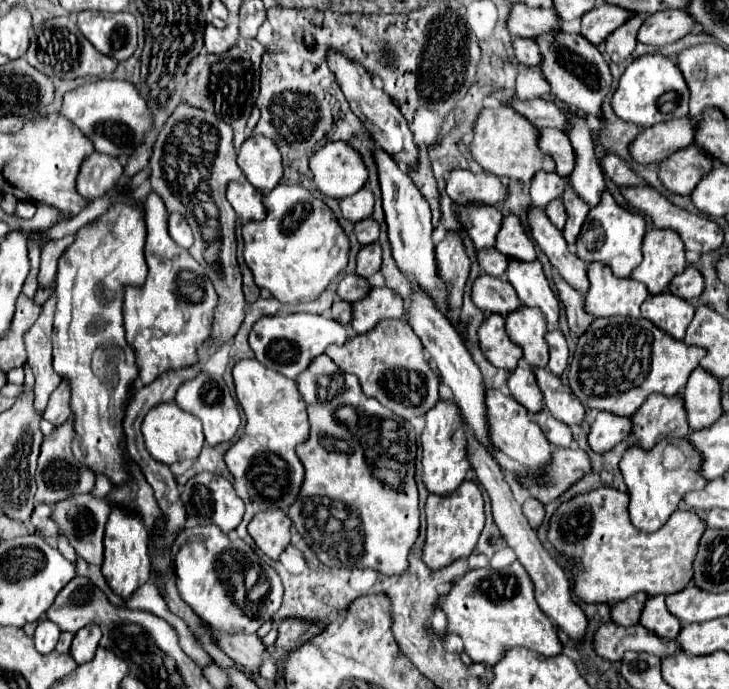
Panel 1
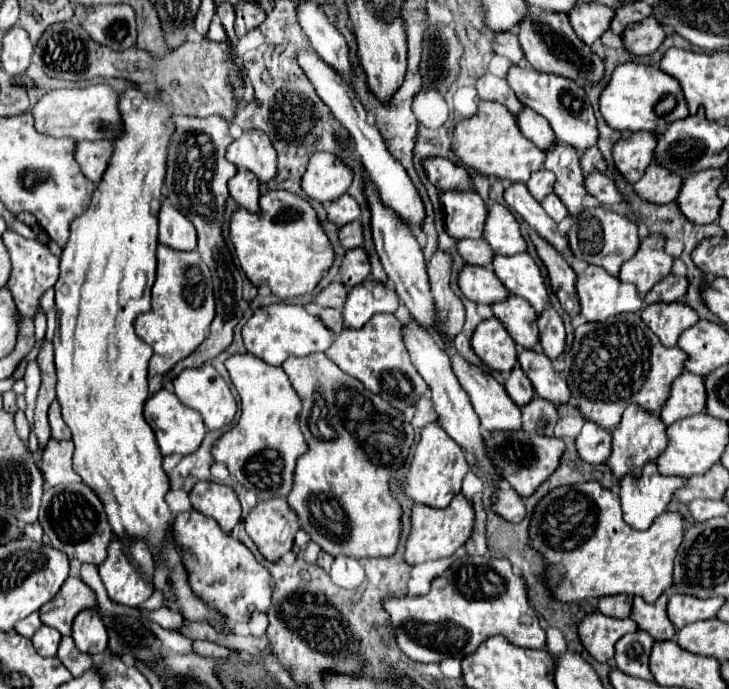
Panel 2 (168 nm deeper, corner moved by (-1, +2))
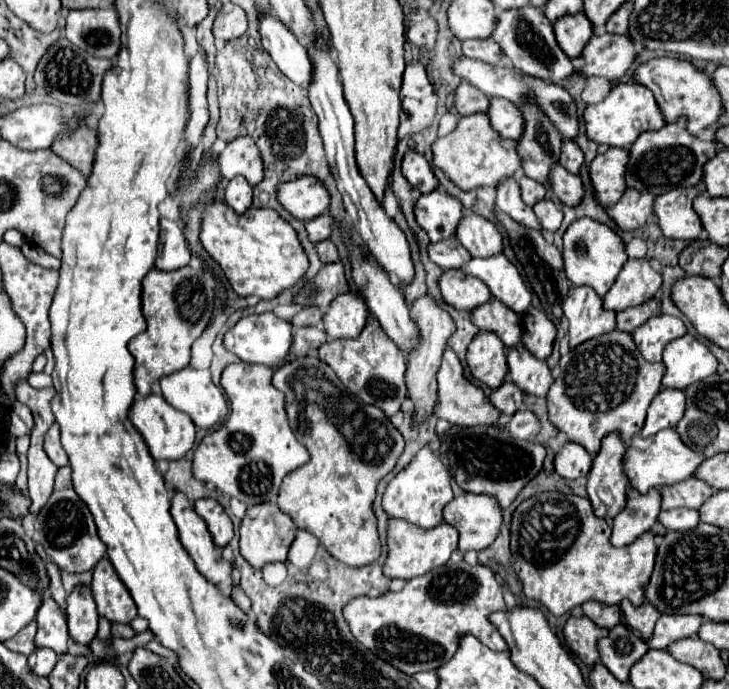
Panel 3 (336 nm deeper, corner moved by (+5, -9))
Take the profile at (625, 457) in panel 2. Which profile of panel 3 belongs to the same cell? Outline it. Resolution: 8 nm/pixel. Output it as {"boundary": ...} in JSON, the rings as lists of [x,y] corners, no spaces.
{"boundary":[[[608,433],[592,463],[586,491],[594,513],[604,519],[612,519],[626,507],[626,489],[630,483],[624,473],[626,449],[620,433]]]}

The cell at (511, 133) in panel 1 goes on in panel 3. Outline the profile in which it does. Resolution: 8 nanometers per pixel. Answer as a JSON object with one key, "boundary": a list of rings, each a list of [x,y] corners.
{"boundary":[[[474,113],[468,117],[460,117],[458,127],[442,137],[436,139],[432,145],[434,153],[434,165],[440,167],[460,189],[470,191],[478,187],[496,187],[502,179],[512,177],[520,167],[520,155],[518,155],[518,143],[502,139],[490,125],[490,119],[486,113]]]}

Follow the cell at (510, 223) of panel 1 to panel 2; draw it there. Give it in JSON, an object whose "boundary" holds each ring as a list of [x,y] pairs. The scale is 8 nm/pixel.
{"boundary":[[[492,204],[488,208],[488,218],[484,224],[482,238],[496,254],[512,256],[526,250],[526,242],[520,234],[520,226],[514,214],[500,204]]]}

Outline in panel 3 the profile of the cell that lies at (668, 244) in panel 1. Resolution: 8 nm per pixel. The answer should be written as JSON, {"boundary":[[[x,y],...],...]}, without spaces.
{"boundary":[[[628,259],[614,285],[604,295],[604,307],[622,311],[652,299],[662,287],[662,275],[648,259]]]}

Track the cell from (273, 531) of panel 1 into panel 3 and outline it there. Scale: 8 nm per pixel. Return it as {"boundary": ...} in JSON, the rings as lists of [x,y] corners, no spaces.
{"boundary":[[[260,503],[256,507],[250,507],[242,519],[240,553],[256,569],[262,569],[264,565],[274,563],[274,561],[286,561],[286,553],[296,537],[296,531],[298,531],[298,527],[292,523],[292,519],[288,515],[284,515],[276,505]]]}

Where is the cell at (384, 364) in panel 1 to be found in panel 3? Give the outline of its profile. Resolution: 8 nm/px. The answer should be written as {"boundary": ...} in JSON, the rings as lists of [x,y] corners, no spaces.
{"boundary":[[[374,317],[368,319],[366,327],[356,339],[336,339],[324,343],[320,347],[320,359],[328,363],[334,373],[340,377],[340,381],[364,403],[380,407],[388,417],[400,411],[402,401],[406,399],[406,359],[404,353],[384,335],[380,323],[376,323]]]}

